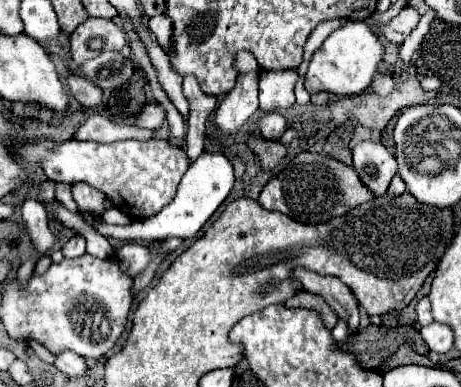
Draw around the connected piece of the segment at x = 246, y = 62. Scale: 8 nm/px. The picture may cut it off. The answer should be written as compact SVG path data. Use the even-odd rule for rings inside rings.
M244 50L236 54L234 66L236 66L236 70L240 70L240 72L246 72L246 70L254 70L254 68L258 68L254 56L252 56L250 52L244 52Z

